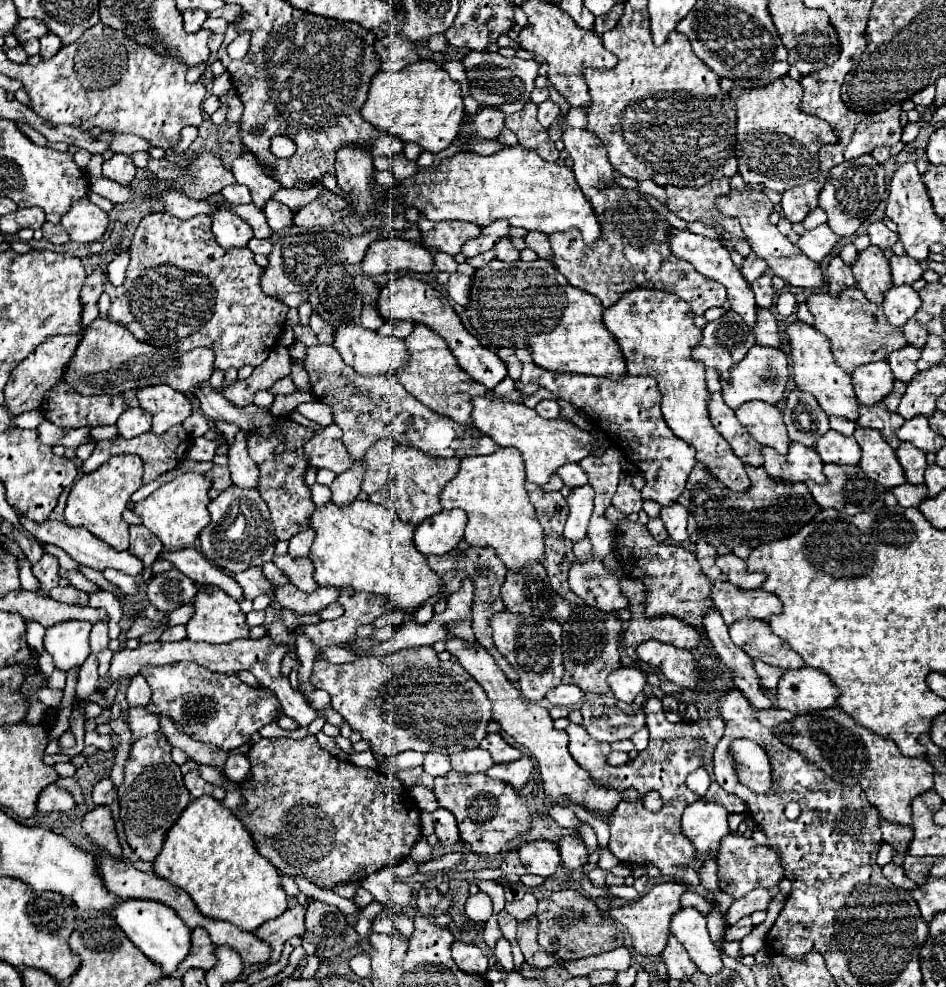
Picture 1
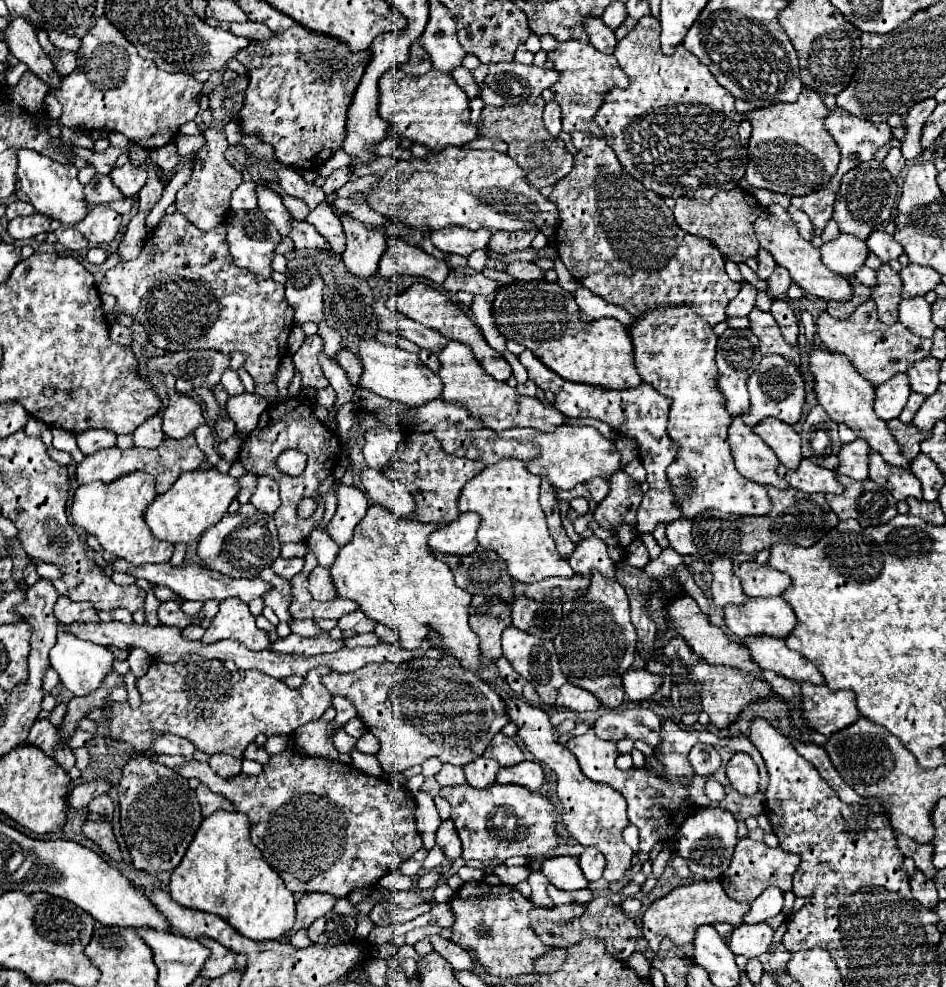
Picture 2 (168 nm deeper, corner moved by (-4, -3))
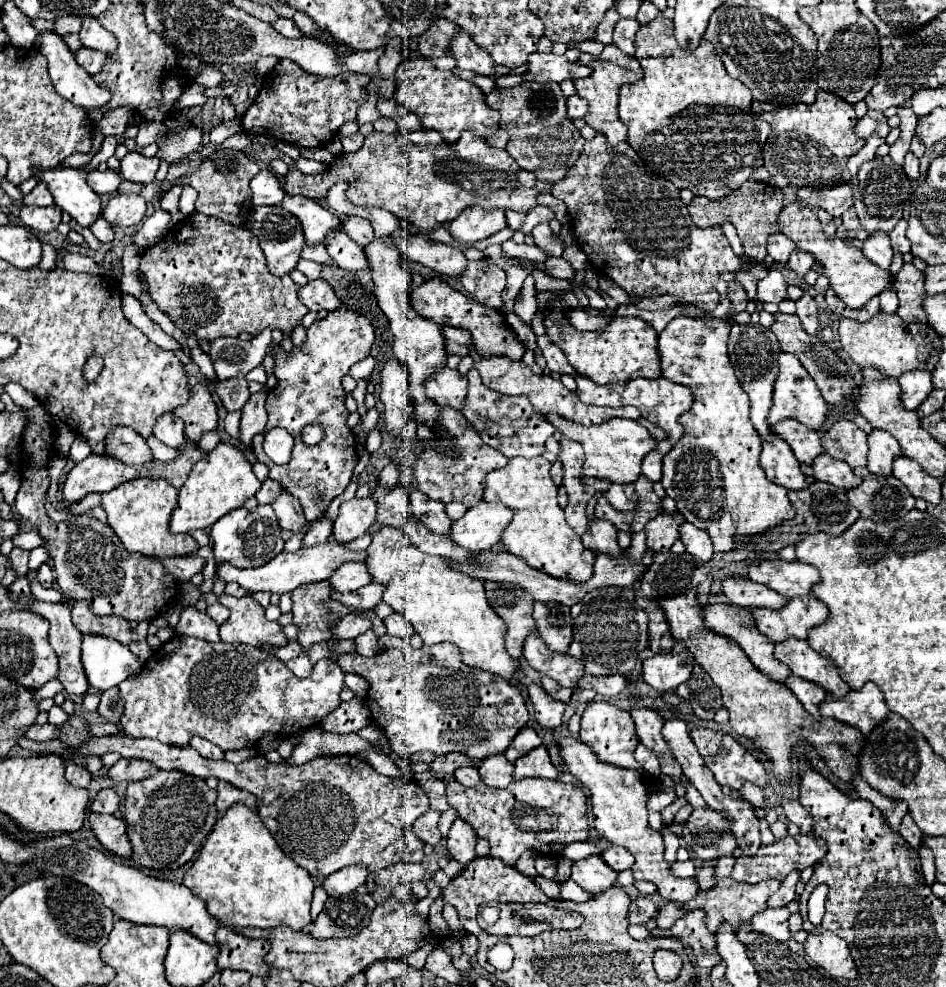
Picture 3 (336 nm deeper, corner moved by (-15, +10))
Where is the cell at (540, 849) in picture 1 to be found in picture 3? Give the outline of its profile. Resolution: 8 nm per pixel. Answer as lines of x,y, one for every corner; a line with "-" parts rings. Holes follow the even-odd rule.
589,855
585,859
579,859
573,863
571,879
581,885
589,895
601,893
603,889
609,889
617,881
617,871
613,871
609,865
601,861
599,855

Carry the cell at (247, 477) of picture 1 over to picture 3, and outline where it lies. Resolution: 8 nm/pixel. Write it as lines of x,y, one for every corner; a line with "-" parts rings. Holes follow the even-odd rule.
279,491
279,495
275,497
275,501
271,503
277,519
279,519
279,525
283,529
289,529
293,533
297,533
307,521
301,513
301,503
299,499
295,499
289,491

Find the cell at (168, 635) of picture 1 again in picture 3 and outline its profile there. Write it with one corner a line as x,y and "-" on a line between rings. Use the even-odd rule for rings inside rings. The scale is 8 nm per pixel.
215,603
215,605
209,605
207,607
207,611
205,611
217,625
221,625
227,617
229,617
229,609
227,607
223,607
221,603

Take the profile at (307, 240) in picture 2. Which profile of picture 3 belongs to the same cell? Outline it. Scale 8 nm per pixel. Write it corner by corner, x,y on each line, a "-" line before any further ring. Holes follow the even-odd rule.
335,229
331,235
327,235
325,239
325,249
327,253
331,255
331,259
343,267
343,269
351,269
351,271
357,271
357,269
363,269
367,267
367,259
365,259
365,253
363,253
363,247
353,243
343,231

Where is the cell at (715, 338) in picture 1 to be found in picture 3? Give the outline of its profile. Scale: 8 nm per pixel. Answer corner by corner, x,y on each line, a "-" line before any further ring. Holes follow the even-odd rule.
733,323
731,337
729,337
729,359
735,369
737,379
741,381
741,387
749,395
751,401
751,423
759,431
763,439
771,435
769,423
767,423
767,413
771,409
771,393
773,393
773,381
777,377
777,353
779,353
779,343
777,337
769,327
763,327
759,323
747,323
739,325

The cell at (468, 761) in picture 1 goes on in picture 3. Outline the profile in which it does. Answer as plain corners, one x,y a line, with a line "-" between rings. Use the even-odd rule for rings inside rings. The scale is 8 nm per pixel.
491,755
479,763
479,775
491,787
507,787
513,781
513,763
505,755

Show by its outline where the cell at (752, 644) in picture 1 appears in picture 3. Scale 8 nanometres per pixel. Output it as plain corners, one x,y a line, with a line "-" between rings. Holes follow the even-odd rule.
787,637
785,641
775,643
775,657
785,663
793,675
799,675
807,681
819,683
825,691
843,695
849,691
847,683
839,677
839,671
833,661
815,653
807,641
797,637

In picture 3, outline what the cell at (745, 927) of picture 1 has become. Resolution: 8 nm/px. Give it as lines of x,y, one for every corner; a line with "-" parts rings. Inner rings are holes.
775,907
775,909
765,909
763,913
757,913
751,919
751,929
773,937
777,941
787,941
789,939
789,927
787,927
787,919
789,919
789,909
787,907

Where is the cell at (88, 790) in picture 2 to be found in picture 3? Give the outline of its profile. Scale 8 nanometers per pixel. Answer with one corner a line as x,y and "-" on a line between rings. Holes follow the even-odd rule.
119,759
113,767
109,767
107,777
113,781
139,781
143,777
149,777
155,773
155,765
139,759

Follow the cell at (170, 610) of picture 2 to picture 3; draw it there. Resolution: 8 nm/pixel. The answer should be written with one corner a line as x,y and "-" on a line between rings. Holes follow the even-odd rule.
185,607
181,611
181,619
175,631
179,635
191,635
205,641
219,641
219,627
203,611
197,611
195,607

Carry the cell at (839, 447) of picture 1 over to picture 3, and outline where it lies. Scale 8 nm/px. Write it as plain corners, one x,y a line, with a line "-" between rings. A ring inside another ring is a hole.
873,429
867,437
867,469
873,475
891,475
891,463
895,455
901,455
899,443
895,437
883,429

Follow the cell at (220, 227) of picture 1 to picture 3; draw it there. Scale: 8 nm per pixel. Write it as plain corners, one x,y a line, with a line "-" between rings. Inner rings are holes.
263,205
263,207
253,207
251,215
249,215
249,221
247,221
247,229
259,239
261,243
261,249
265,253
265,259
267,259
267,267
273,275
277,277
283,277
283,275
289,275
297,261
299,261
299,253
301,253
301,247
303,247
303,231
301,231
301,225
297,221
297,217
293,217
291,213
287,213
283,207
279,205

